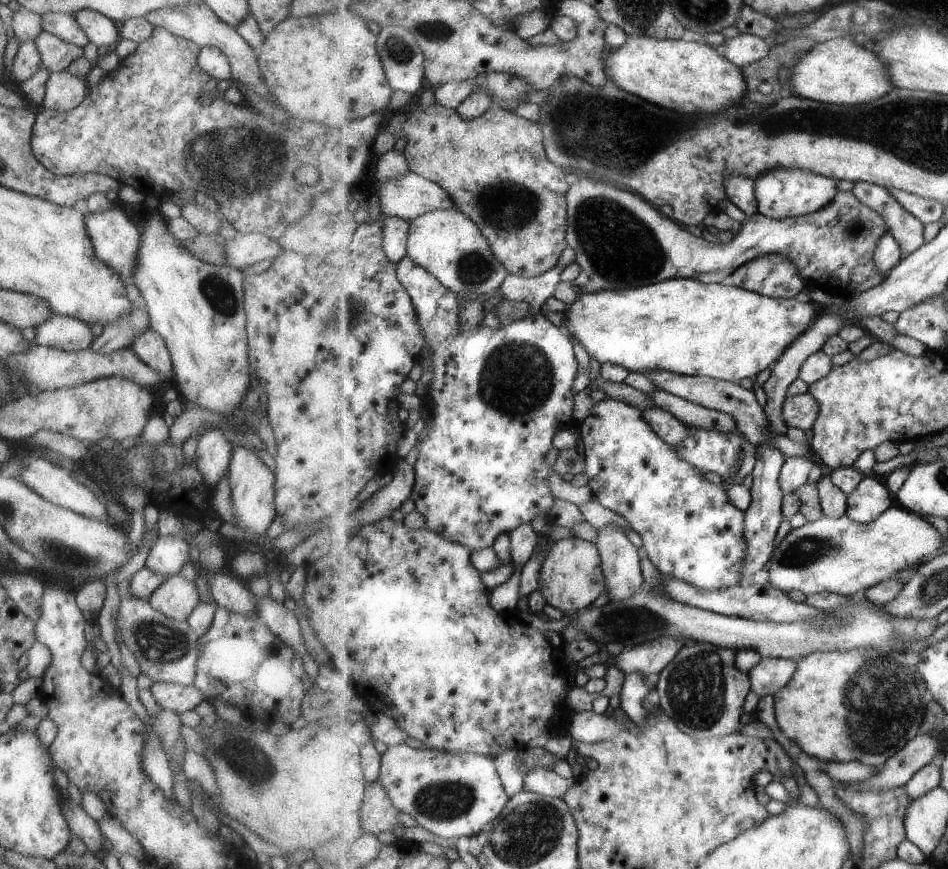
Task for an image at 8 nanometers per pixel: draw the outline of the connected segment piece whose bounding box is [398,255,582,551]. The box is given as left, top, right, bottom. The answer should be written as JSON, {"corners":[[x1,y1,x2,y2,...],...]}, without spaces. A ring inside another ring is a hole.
{"corners":[[410,255,406,256,402,262,399,262,399,277,412,295,413,302,416,305,419,319,423,323,424,335,426,335,426,347,431,350,430,361,427,361,435,373,435,383,429,398,423,401,424,417,426,425,421,432,418,444,413,447,406,459,416,467,416,486,412,499,416,508,420,509,427,518,426,528,438,531,448,539,454,542,462,543,474,551,494,546,494,542,504,534,511,534,523,524,532,522,541,513,552,510,556,499,558,498,552,492,550,477,557,472,555,467,548,462,548,454,554,448,554,438,562,430,574,430,579,426,575,419,576,395,575,382,578,380,580,362,576,358,576,348,572,344,572,338,568,339,567,333,556,326,554,321,548,320,546,314,539,312,536,316,530,315,522,320,515,320,512,324,492,327,484,323,479,327,466,326,462,320,462,306,460,301,462,295,450,290,432,271,425,269,420,263,417,263]]}

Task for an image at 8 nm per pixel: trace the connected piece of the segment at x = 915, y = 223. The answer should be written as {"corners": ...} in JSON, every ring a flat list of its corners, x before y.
{"corners":[[860,181,855,184,854,192,864,204,887,218,890,231,898,239,903,250,903,258,920,250,925,244,924,232,926,223,912,214,899,200,891,189,882,185]]}

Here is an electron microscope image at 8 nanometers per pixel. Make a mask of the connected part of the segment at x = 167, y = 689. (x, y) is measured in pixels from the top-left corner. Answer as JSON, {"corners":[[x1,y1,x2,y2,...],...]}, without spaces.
{"corners":[[157,682,152,684,150,690,158,706,177,713,192,710,205,700,204,695,194,685]]}

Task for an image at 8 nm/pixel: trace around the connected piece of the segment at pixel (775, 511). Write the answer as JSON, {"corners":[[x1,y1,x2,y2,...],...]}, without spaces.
{"corners":[[771,442,756,446,756,449,759,457,752,473,754,484,751,487,754,502,747,510,747,535,751,544,751,550,749,551,749,559,744,571,744,578,740,584,744,586,754,584,761,577,764,564,772,558,772,554,776,550,776,536,778,536,780,524,782,524,782,520,785,518,783,515,783,504,787,492,781,485,781,472,789,458,784,451,781,451,780,448]]}

